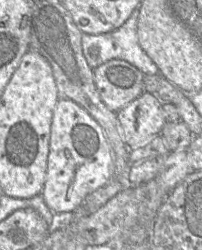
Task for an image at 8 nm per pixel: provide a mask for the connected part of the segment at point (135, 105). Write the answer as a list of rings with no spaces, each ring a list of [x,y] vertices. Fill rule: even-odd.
[[[143,92],[118,111],[117,117],[124,141],[131,150],[147,144],[166,124],[162,104],[149,92]]]

